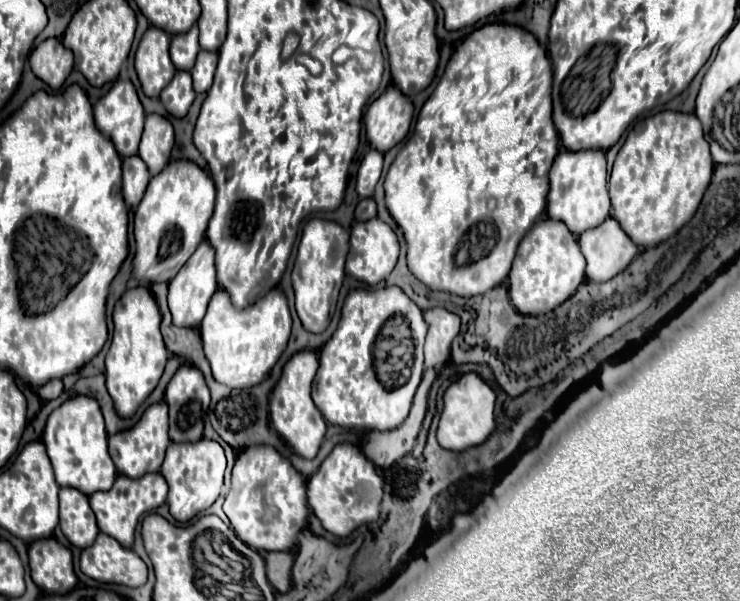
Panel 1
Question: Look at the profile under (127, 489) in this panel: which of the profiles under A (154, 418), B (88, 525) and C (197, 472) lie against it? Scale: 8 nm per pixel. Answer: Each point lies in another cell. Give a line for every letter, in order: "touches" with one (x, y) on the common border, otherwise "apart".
A: touches (138, 477)
B: touches (94, 514)
C: touches (167, 485)

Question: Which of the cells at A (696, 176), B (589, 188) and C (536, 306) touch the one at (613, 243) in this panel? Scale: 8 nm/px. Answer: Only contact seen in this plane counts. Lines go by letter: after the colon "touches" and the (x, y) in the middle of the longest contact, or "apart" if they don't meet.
A: touches (625, 233)
B: touches (593, 227)
C: touches (583, 256)

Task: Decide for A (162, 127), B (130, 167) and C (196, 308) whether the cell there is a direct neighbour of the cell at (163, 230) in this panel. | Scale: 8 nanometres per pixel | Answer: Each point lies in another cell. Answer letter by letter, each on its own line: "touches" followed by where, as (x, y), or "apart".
A: touches (162, 170)
B: touches (144, 193)
C: touches (187, 259)

